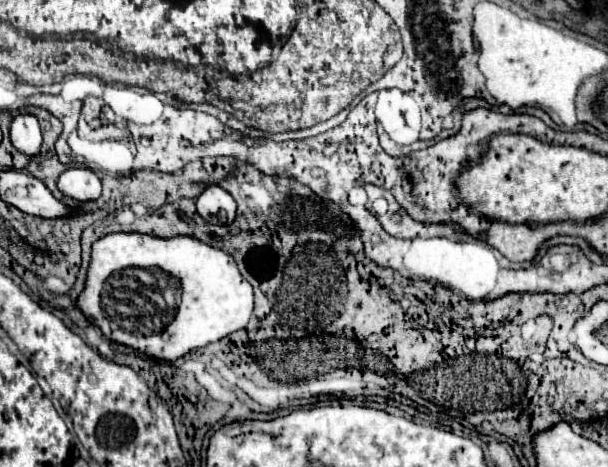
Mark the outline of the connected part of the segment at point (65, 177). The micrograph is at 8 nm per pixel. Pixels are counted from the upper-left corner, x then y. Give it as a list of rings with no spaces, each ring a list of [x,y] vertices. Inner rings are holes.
[[[73,166],[67,168],[59,180],[57,180],[57,188],[65,194],[71,196],[79,202],[87,202],[87,200],[95,200],[101,196],[101,180],[99,176],[87,168],[87,166]]]

